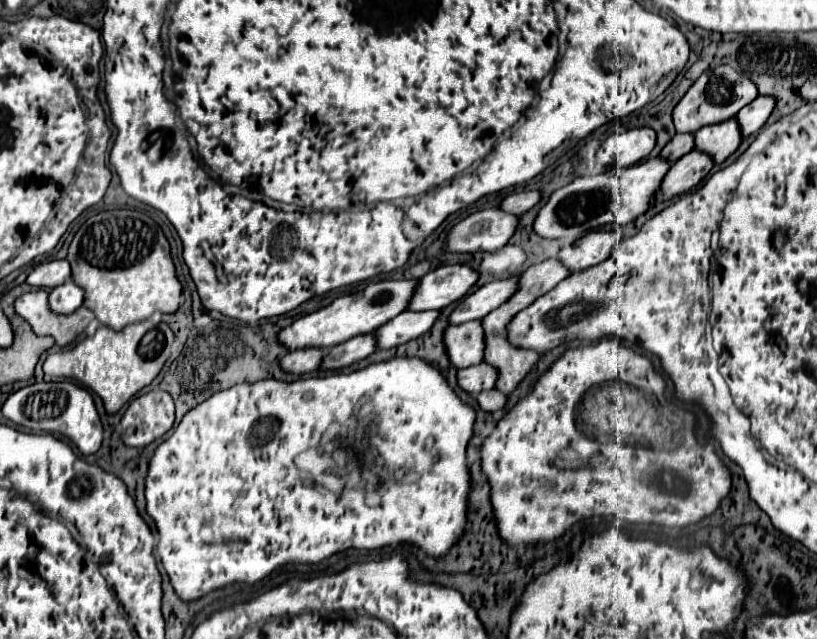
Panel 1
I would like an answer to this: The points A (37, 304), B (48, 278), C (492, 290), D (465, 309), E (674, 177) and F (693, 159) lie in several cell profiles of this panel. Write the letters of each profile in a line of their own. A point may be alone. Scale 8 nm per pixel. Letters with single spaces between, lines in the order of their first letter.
A
B
C D
E F

